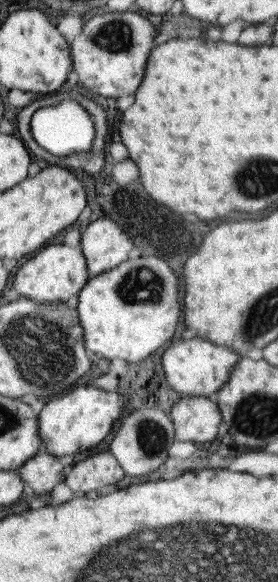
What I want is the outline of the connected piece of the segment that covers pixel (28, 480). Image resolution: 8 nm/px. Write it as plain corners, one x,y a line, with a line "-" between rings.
42,451
17,469
25,485
29,485
35,494
43,497
60,483
65,483
67,469
59,457

